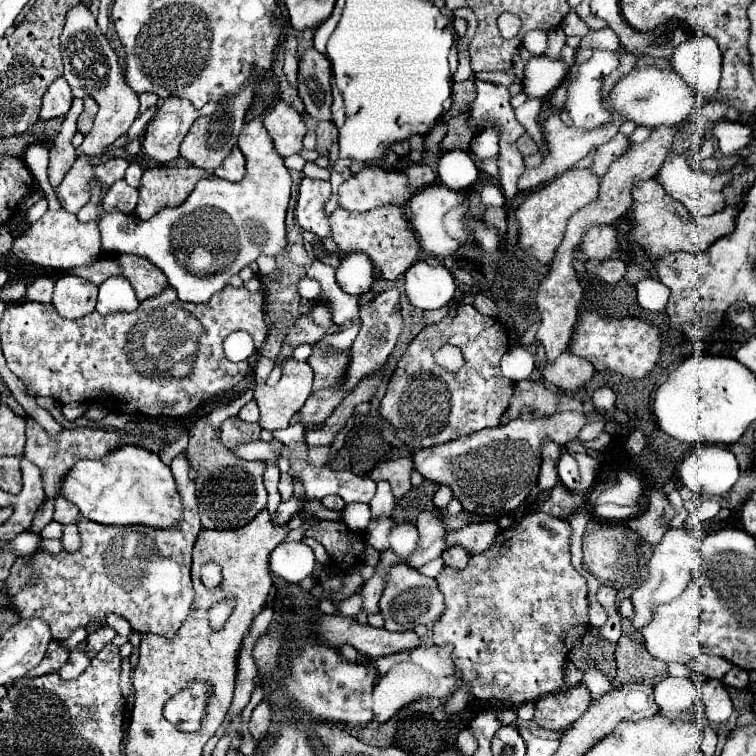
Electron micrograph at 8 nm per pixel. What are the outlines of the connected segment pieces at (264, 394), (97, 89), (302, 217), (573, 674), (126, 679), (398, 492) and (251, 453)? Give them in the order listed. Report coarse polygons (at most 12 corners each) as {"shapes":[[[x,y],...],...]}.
{"shapes":[[[283,362],[275,386],[257,384],[253,400],[259,426],[287,428],[309,398],[313,372],[307,362]],[[91,10],[67,12],[65,80],[99,112],[77,148],[89,164],[137,118],[139,100]],[[301,180],[297,222],[319,238],[331,236],[323,210],[331,184]],[[571,662],[565,664],[565,686],[581,682],[579,670]],[[121,664],[121,692],[129,696],[131,686],[131,664]],[[411,458],[379,462],[367,476],[387,480],[395,496],[411,488]],[[271,442],[239,444],[231,452],[243,460],[273,462],[283,444]]]}

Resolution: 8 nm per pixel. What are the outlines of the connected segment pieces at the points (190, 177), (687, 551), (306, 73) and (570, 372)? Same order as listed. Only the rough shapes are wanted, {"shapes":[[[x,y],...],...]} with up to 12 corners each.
{"shapes":[[[195,166],[143,172],[135,216],[179,206],[211,172]],[[669,528],[631,596],[635,632],[679,596],[701,560],[701,540]],[[315,48],[299,64],[299,96],[331,120],[331,64]],[[563,352],[545,364],[549,384],[573,394],[593,378],[587,360]]]}

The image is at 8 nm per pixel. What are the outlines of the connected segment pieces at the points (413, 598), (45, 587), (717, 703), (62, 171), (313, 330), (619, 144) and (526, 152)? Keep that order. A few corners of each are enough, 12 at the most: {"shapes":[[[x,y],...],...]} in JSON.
{"shapes":[[[405,564],[387,574],[387,630],[433,624],[445,612],[435,578]],[[191,464],[179,528],[81,518],[77,552],[15,560],[19,618],[55,640],[109,614],[173,638],[195,596]],[[707,680],[701,700],[707,718],[727,724],[733,706],[727,688]],[[73,100],[49,150],[49,180],[59,184],[75,162],[71,140],[83,100]],[[311,312],[299,316],[285,344],[295,350],[301,344],[315,344],[323,336],[339,332],[315,324]],[[615,134],[597,148],[591,172],[603,172],[625,154],[629,138]],[[529,134],[517,140],[517,148],[523,156],[535,154],[539,148]]]}

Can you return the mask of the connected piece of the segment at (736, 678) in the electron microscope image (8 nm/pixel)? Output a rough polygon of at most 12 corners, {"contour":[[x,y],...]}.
{"contour":[[733,666],[723,684],[729,688],[747,688],[749,672]]}

